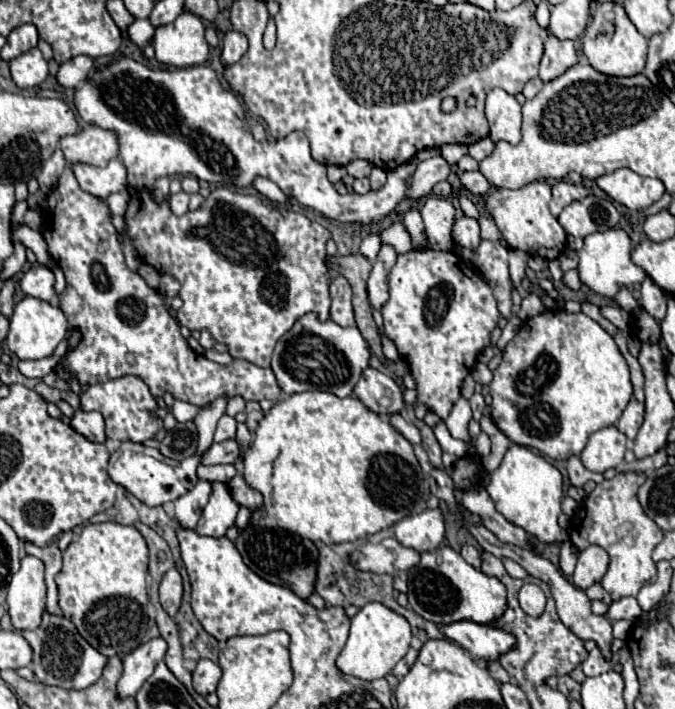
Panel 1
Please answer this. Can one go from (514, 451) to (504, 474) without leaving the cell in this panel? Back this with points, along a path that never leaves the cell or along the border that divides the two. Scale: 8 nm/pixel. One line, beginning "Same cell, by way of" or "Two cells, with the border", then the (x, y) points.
Same cell, by way of (508, 463)

